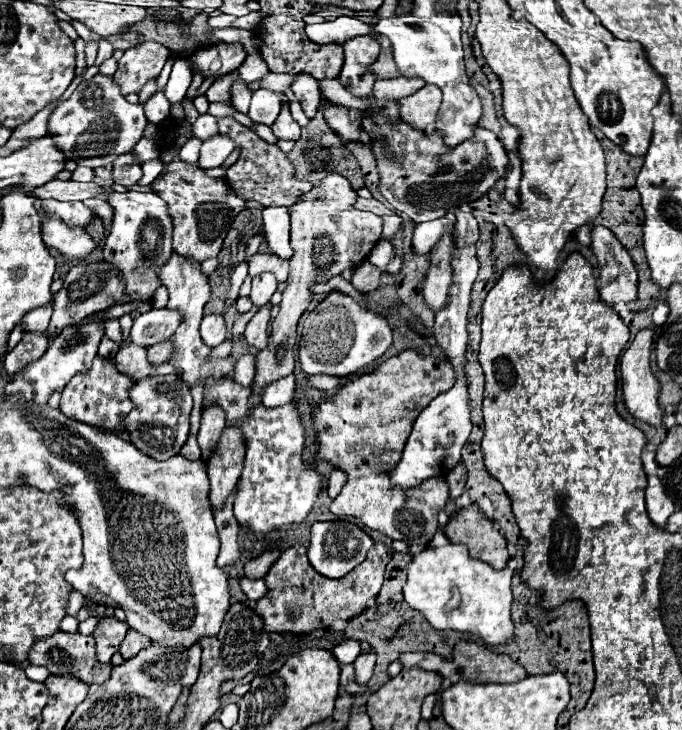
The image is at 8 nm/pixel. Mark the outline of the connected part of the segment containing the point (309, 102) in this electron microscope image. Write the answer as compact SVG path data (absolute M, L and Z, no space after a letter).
M298 74L296 82L292 84L292 92L296 96L296 100L302 104L302 110L308 118L314 118L318 108L320 108L320 90L318 90L318 82L312 76L304 76Z

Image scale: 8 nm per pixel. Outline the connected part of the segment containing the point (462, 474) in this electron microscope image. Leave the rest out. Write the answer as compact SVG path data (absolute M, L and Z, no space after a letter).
M456 464L454 468L448 470L446 480L448 480L448 486L450 486L450 500L456 500L462 494L466 478L468 478L468 472L466 472L464 464Z

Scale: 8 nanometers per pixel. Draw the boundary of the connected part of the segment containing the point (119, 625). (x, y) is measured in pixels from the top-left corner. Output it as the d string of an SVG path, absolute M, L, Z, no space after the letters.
M104 616L98 620L98 626L92 636L96 640L96 656L100 662L110 662L110 658L118 652L118 646L122 644L128 630L130 626L126 622L116 620L114 616Z

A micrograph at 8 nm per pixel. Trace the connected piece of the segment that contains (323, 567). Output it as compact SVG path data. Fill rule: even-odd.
M314 522L312 524L312 540L308 548L308 560L312 568L326 578L344 578L350 570L354 570L372 548L372 538L354 526L352 522Z

